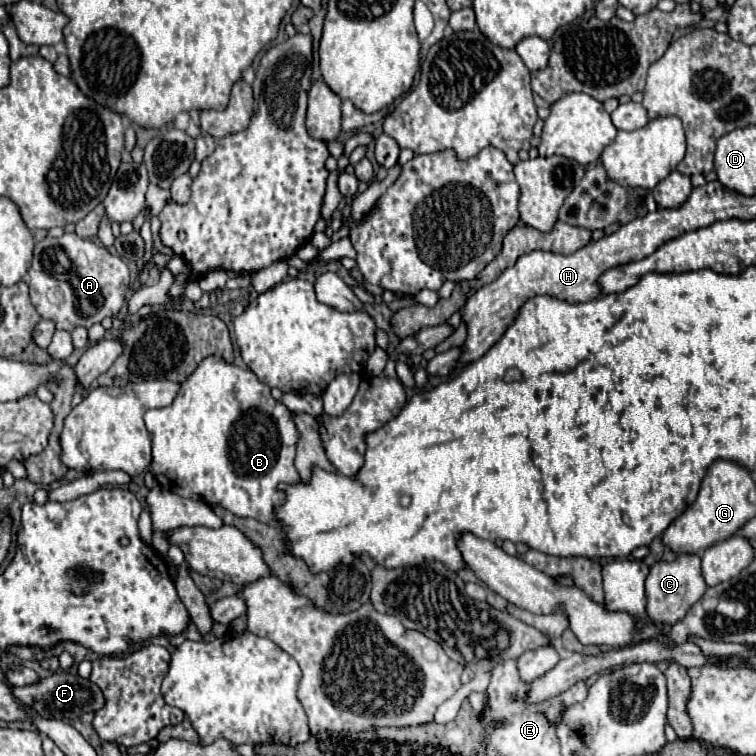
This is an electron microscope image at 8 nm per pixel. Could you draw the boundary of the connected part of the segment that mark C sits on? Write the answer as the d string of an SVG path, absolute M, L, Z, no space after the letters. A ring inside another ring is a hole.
M679 555L673 563L659 561L651 567L649 577L645 581L645 595L647 595L647 613L653 623L659 625L673 625L689 611L691 605L695 605L703 593L709 589L701 575L701 559L697 555Z

